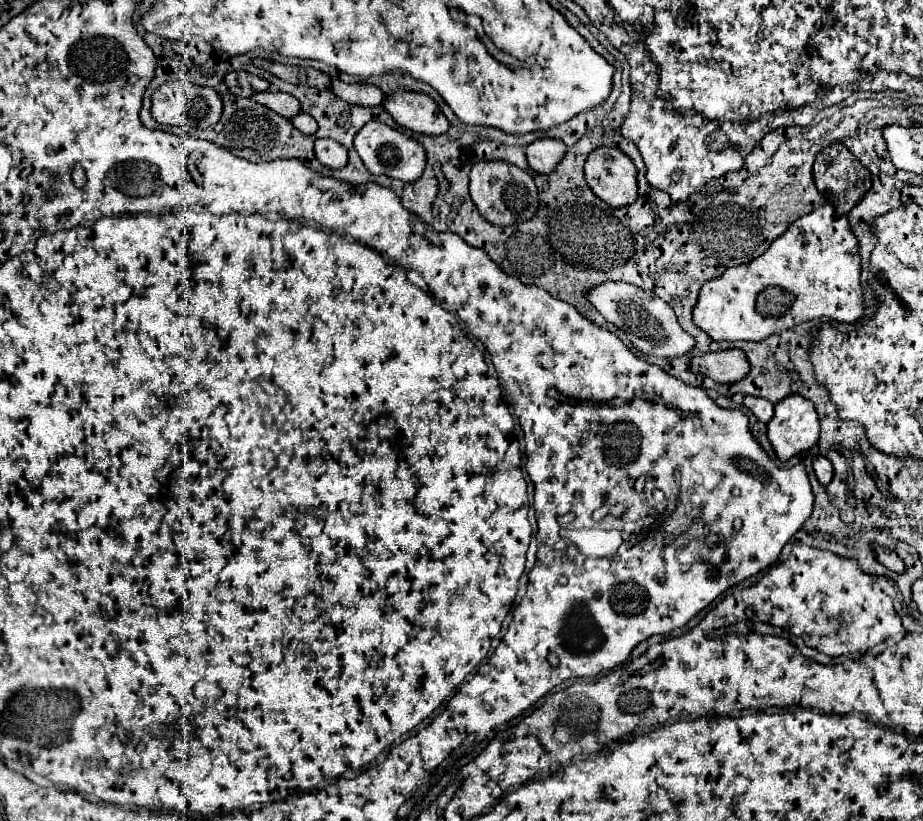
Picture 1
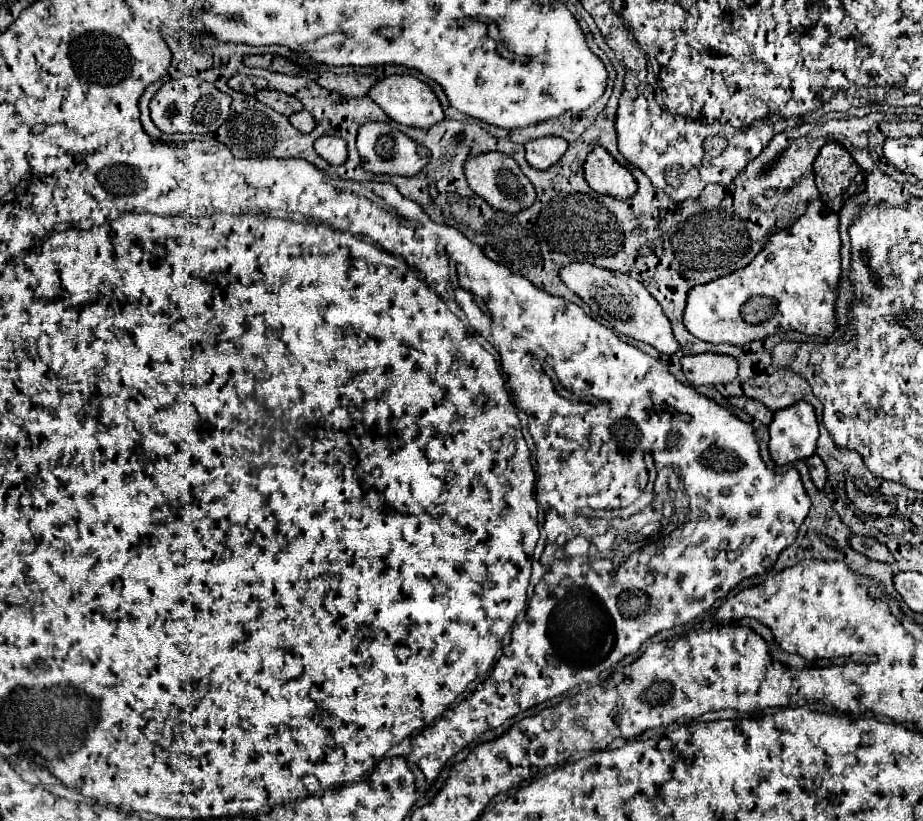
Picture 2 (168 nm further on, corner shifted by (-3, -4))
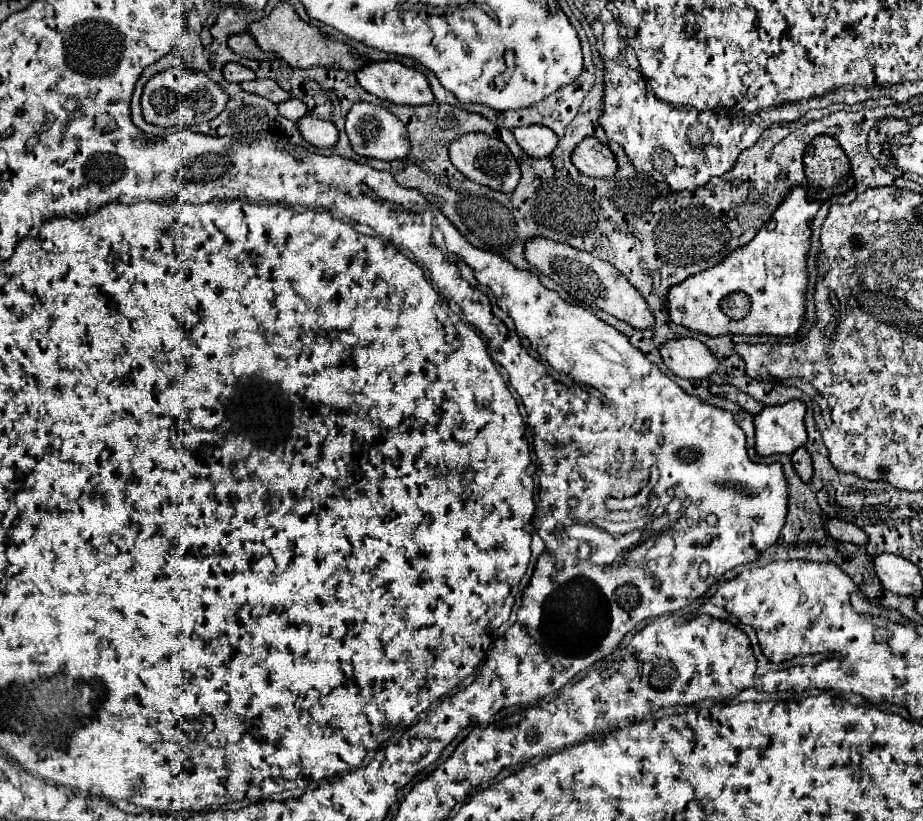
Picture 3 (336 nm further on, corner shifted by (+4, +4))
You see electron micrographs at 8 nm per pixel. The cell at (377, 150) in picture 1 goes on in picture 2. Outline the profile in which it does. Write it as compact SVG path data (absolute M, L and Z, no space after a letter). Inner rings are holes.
M369 122L359 128L357 134L357 150L361 154L361 164L371 174L389 174L389 176L415 176L421 172L429 162L429 150L401 130L391 128L385 122Z

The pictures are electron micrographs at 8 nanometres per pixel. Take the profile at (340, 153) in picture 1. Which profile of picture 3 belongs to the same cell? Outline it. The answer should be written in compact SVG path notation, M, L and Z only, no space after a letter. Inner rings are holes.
M304 116L302 120L298 120L298 128L304 140L308 140L312 146L332 148L338 142L338 130L330 122L314 120L312 116Z

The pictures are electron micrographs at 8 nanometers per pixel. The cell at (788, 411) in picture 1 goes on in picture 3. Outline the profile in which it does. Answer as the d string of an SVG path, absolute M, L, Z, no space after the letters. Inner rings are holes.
M790 400L780 406L766 406L754 416L756 452L760 456L792 454L806 444L804 426L806 406L802 400Z

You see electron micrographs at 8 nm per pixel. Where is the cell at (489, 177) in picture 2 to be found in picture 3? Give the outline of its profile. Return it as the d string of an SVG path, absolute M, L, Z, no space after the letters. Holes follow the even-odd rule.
M480 132L478 134L466 134L466 136L460 136L458 140L454 140L450 144L450 162L468 180L484 184L484 186L488 186L492 190L500 190L500 192L510 194L520 182L520 168L518 168L516 158L508 150L508 146L502 140L486 136L486 134L480 134Z

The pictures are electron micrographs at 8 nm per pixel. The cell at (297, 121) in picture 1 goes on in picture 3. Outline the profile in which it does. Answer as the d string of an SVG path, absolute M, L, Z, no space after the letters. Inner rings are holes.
M290 98L288 102L278 104L278 112L280 112L284 118L288 118L288 120L298 122L300 118L306 116L308 110L306 110L306 104L302 104L298 98Z

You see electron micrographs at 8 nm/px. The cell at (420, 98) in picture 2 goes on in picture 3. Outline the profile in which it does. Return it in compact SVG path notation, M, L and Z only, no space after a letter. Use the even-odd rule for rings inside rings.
M392 60L372 62L372 64L364 66L364 68L360 68L356 72L356 78L358 78L360 86L366 92L378 96L380 100L388 100L392 104L398 104L398 106L424 106L424 104L434 102L434 94L432 94L430 86L428 86L426 76L422 72L414 70L414 68L402 66L400 62L392 62Z

